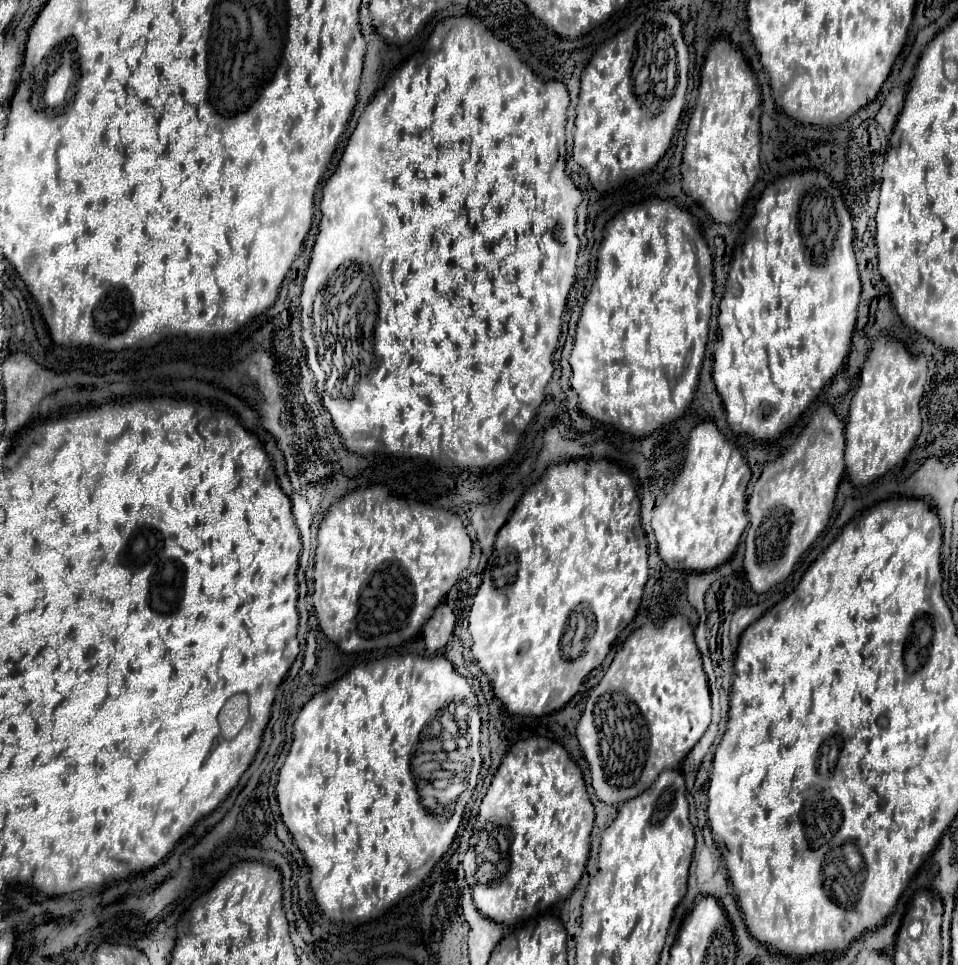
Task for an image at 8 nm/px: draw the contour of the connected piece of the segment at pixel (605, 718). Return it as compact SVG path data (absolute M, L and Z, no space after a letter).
M672 616L662 626L642 626L616 652L600 684L586 700L584 714L576 728L576 738L592 772L592 788L600 802L622 804L640 796L666 768L678 770L686 754L710 726L712 708L708 678L702 668L702 656L694 642L694 630L684 616Z

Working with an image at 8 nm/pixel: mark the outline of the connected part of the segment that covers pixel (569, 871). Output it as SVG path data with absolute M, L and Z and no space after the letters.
M532 740L532 742L526 742L524 748L520 748L520 744L516 748L512 748L508 752L508 756L502 760L498 772L494 774L494 780L482 800L482 806L480 806L480 812L478 812L478 818L476 818L476 824L474 824L474 834L470 838L470 848L464 856L464 874L466 874L466 880L472 888L472 898L474 898L474 904L476 908L480 910L480 914L484 914L486 918L498 922L498 924L518 924L522 920L528 920L532 916L538 916L542 914L544 910L548 910L552 904L560 902L560 900L566 900L572 890L576 888L576 884L580 882L582 874L584 874L584 868L586 868L586 860L588 860L588 852L590 852L590 832L592 832L592 826L594 826L594 806L592 802L588 800L588 792L586 792L586 784L584 784L584 778L582 778L582 772L580 768L570 760L568 752L558 746L558 744L548 744L546 740Z

